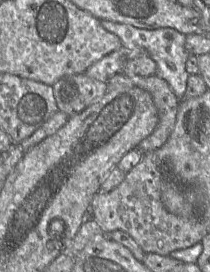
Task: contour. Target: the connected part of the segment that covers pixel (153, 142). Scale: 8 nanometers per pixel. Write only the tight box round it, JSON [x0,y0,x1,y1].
[107,73,180,152]

